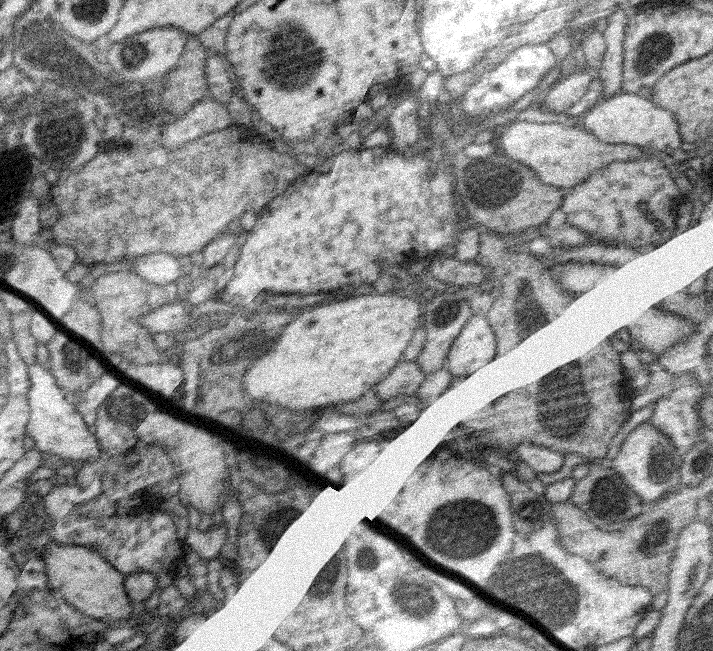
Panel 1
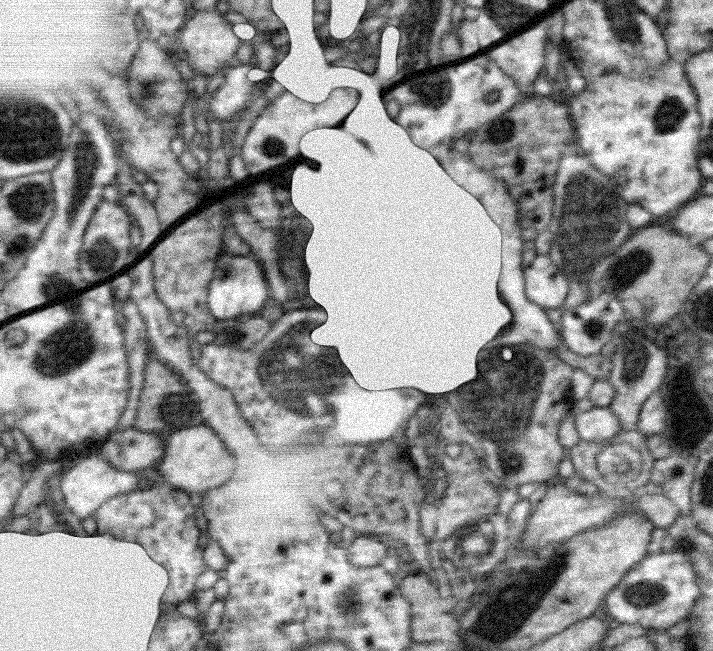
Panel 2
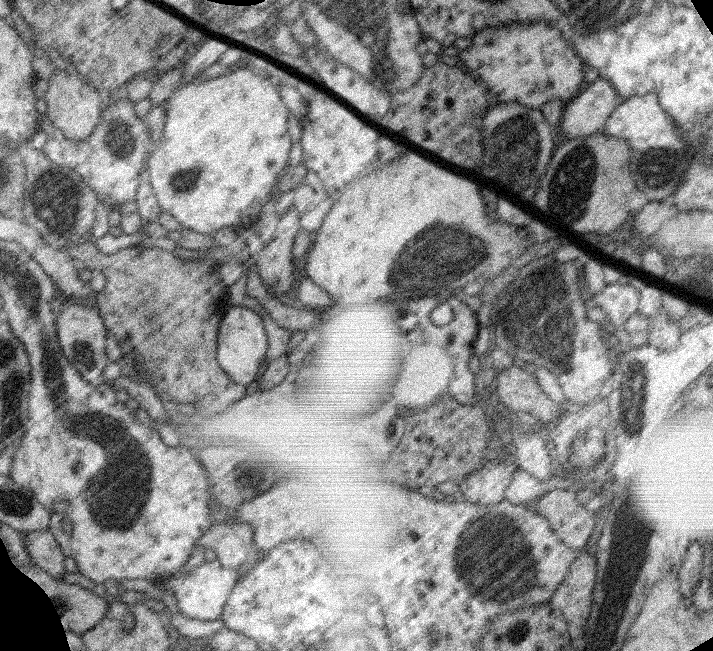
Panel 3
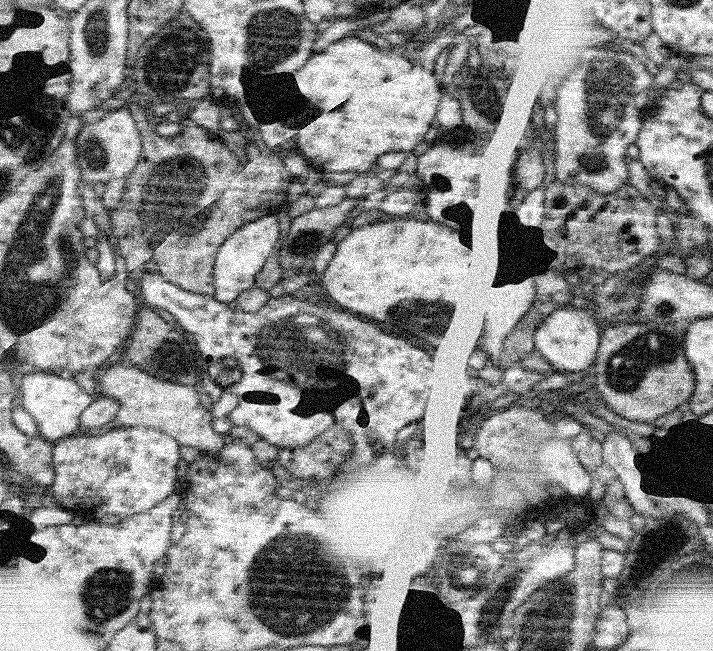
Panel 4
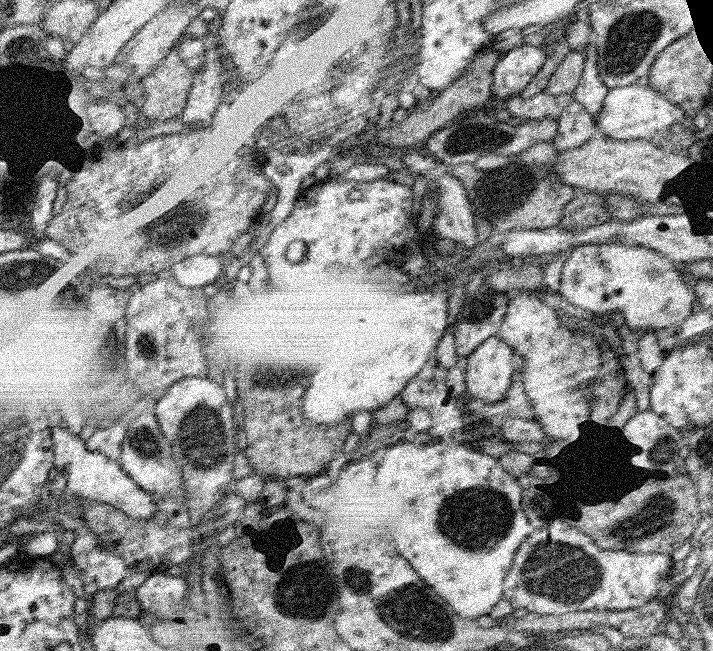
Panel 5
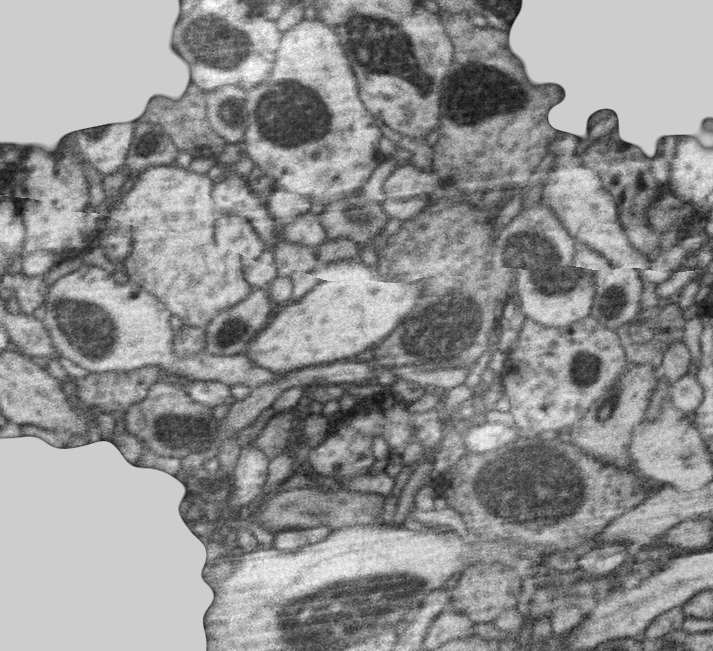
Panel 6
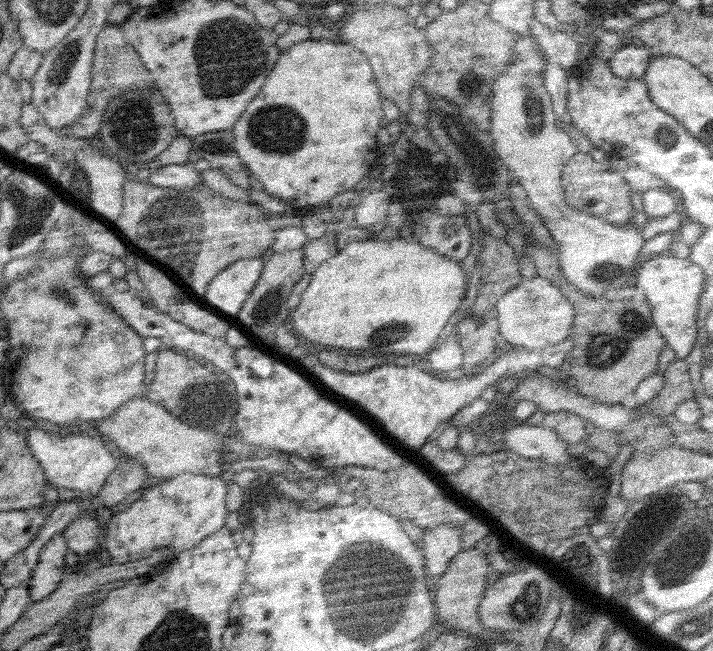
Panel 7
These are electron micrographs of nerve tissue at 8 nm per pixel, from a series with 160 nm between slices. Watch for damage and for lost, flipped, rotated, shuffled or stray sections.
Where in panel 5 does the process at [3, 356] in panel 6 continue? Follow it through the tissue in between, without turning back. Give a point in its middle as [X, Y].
[650, 176]

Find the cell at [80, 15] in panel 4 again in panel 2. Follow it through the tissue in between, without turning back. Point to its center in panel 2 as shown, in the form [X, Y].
[72, 374]

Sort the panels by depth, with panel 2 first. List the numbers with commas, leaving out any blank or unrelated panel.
2, 3, 4, 7, 1, 5, 6

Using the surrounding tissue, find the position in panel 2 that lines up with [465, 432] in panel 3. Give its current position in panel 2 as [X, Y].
[386, 486]

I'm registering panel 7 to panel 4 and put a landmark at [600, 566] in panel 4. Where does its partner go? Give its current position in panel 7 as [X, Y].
[602, 541]

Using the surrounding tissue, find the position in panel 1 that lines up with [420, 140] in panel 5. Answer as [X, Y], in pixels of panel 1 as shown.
[422, 119]

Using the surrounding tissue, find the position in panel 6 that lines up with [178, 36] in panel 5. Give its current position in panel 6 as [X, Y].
[457, 638]

